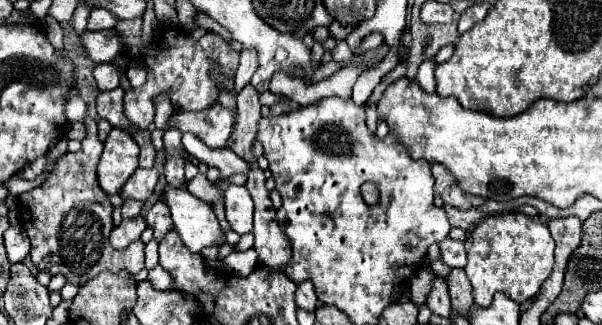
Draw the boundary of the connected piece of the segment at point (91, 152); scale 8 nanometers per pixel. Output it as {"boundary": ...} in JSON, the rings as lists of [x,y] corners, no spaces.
{"boundary":[[[88,128],[82,148],[78,152],[66,152],[62,158],[58,158],[56,168],[42,186],[16,196],[20,224],[32,242],[32,264],[50,274],[62,274],[70,284],[76,286],[98,276],[102,270],[128,270],[136,274],[144,268],[144,244],[138,246],[138,256],[136,244],[132,250],[114,250],[110,246],[110,232],[114,228],[112,204],[108,194],[104,194],[96,182],[96,166],[102,148],[104,144],[98,140],[96,128]]]}

